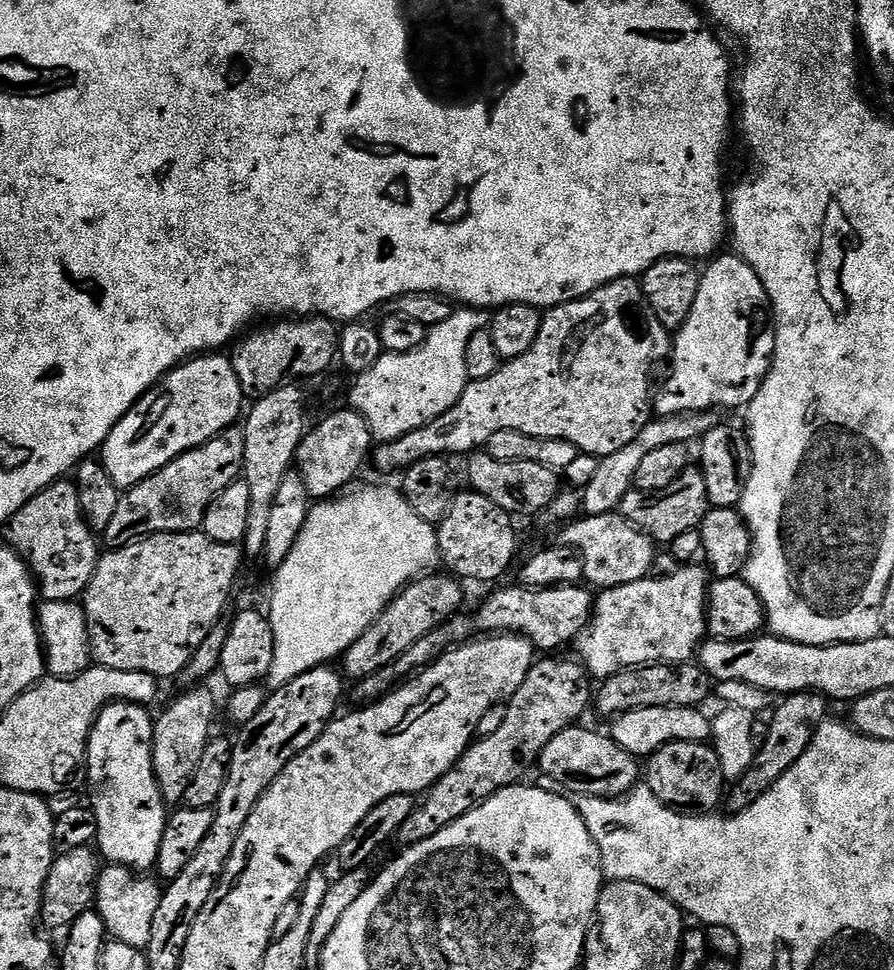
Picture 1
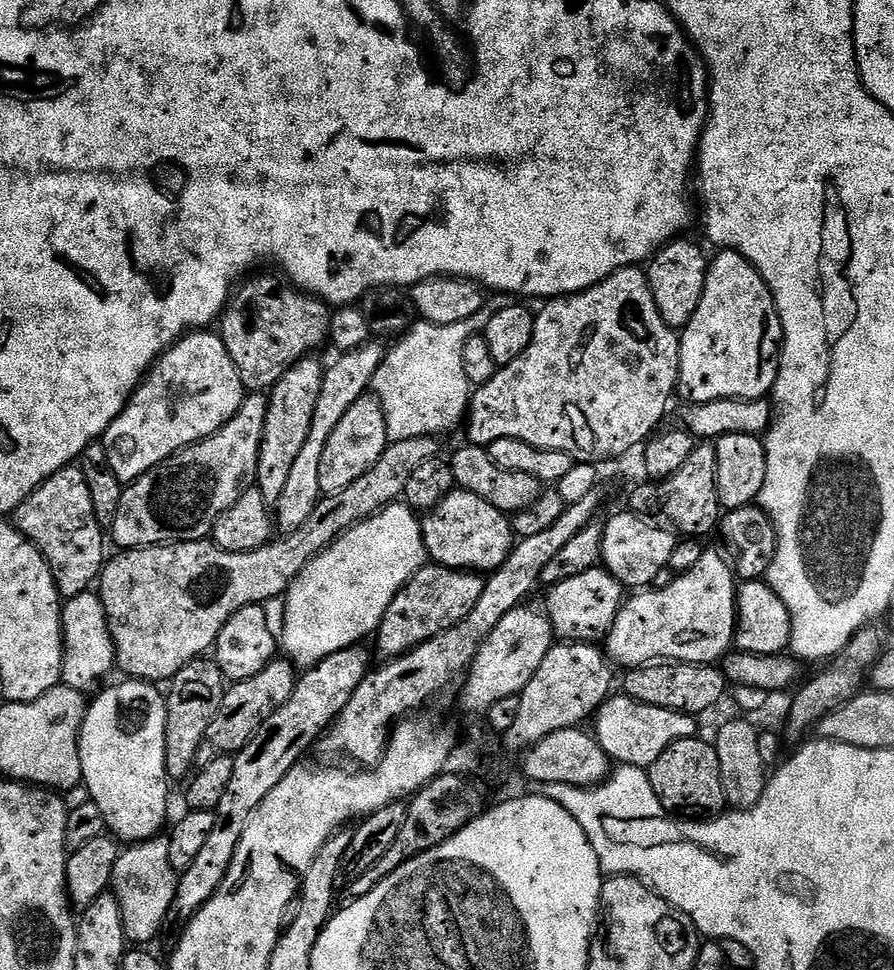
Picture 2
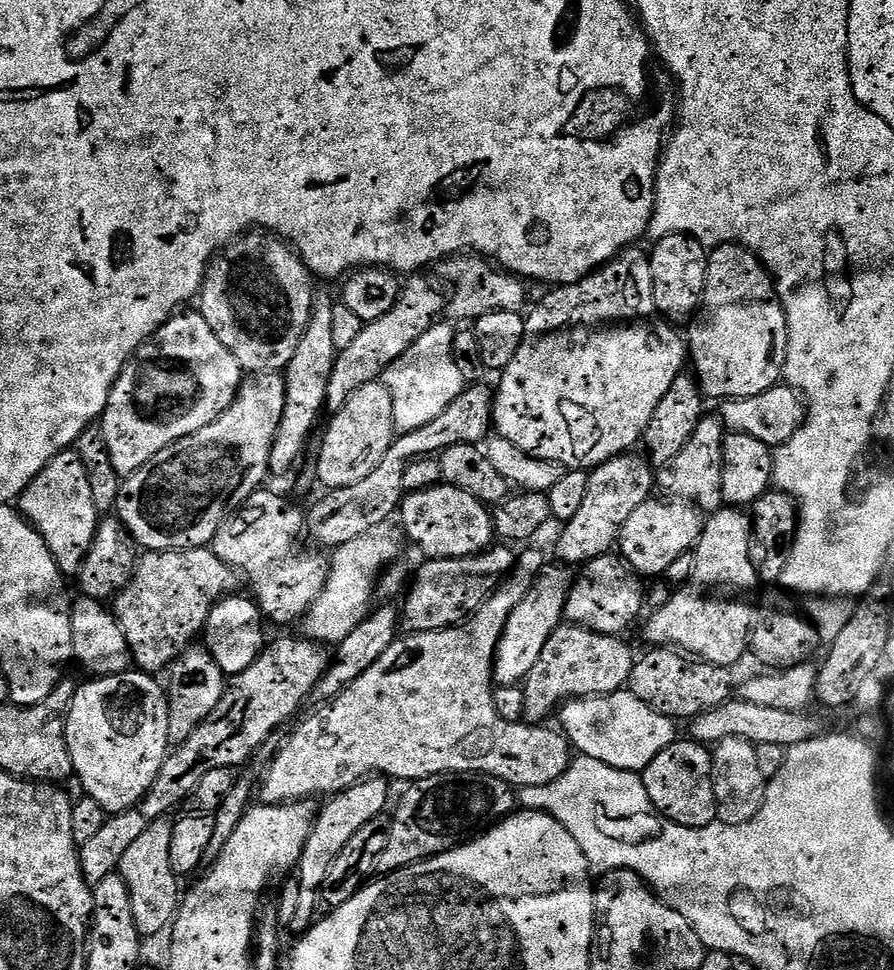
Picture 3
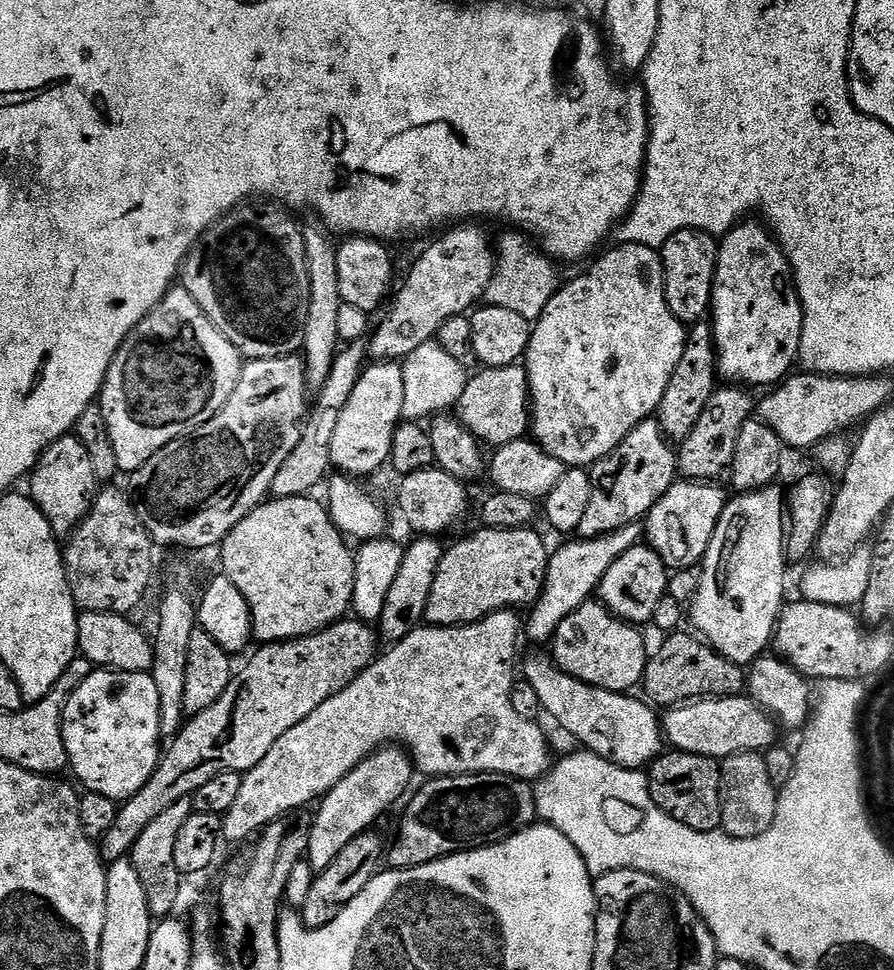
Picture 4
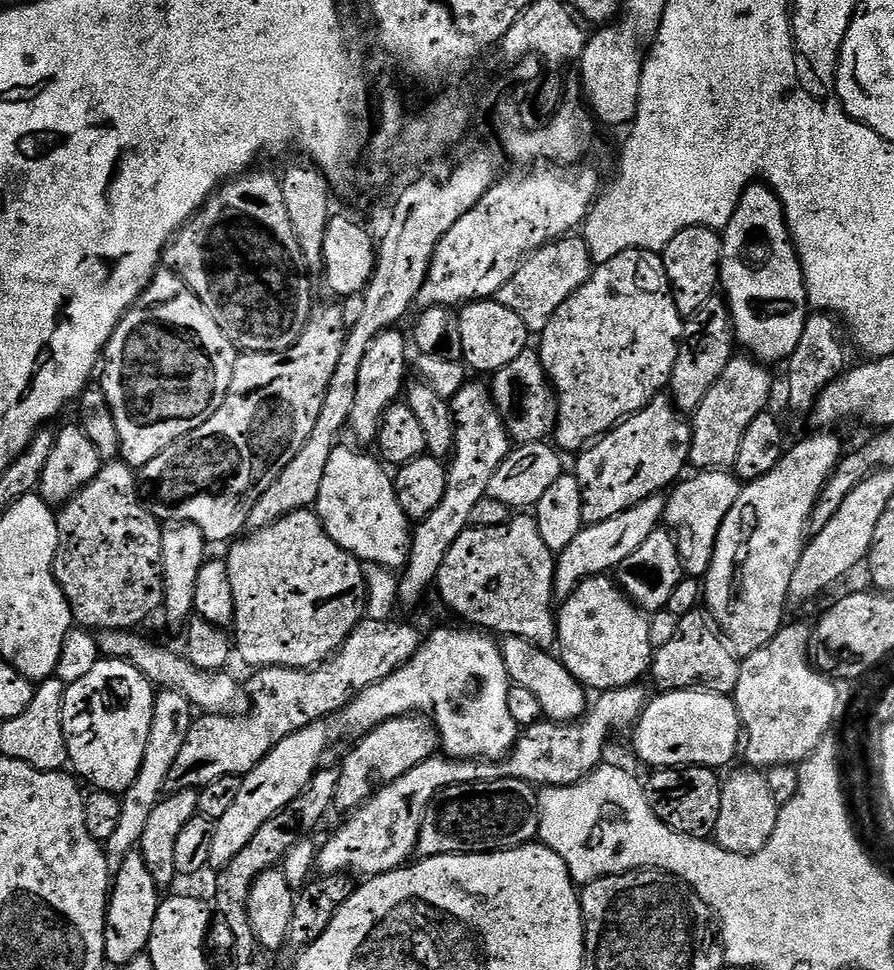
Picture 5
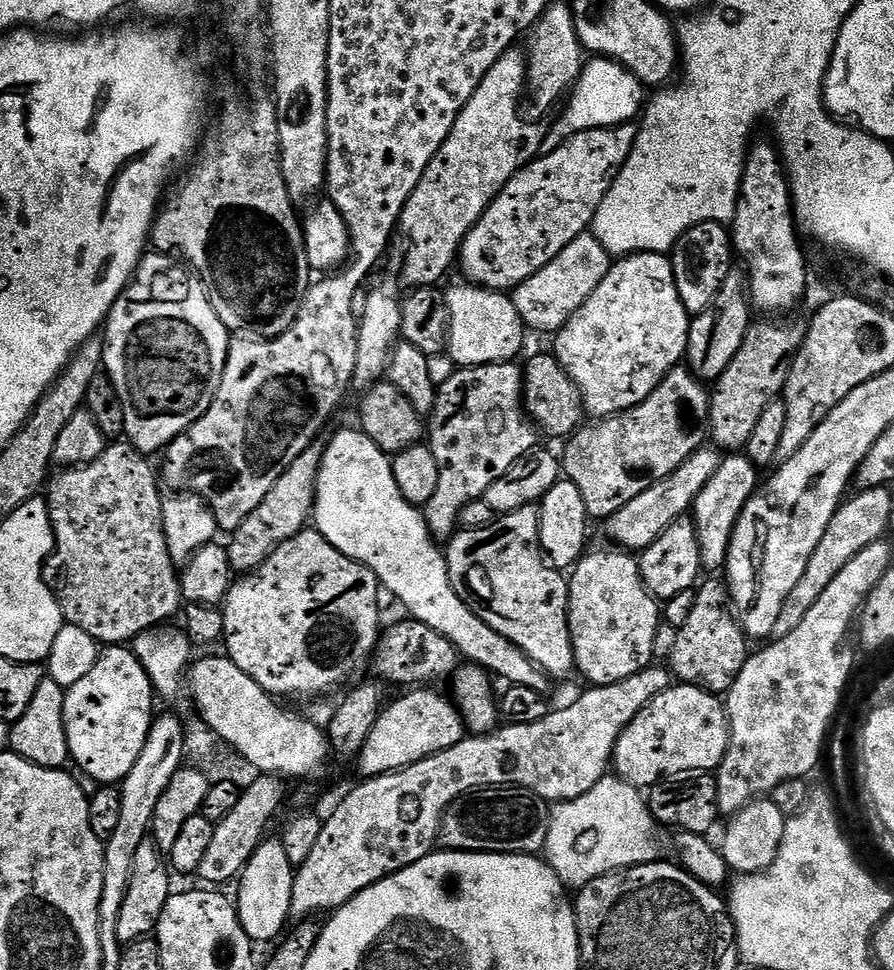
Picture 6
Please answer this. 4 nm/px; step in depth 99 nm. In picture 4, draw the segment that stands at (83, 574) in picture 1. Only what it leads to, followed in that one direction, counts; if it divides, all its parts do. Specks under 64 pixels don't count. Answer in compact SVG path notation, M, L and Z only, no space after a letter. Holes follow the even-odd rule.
M75 434L58 438L40 455L27 484L32 501L38 510L42 510L46 522L50 522L52 531L60 538L71 536L72 531L87 518L98 491L98 482L94 478L90 457L86 455L86 446L82 446Z

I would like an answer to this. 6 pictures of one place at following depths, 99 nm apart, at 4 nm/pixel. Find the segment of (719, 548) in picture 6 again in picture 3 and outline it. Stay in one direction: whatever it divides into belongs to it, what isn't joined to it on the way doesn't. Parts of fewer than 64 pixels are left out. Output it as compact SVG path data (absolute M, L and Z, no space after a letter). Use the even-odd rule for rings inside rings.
M650 498L622 526L618 541L619 555L641 578L660 578L682 554L693 551L704 532L705 517L695 504L679 498Z

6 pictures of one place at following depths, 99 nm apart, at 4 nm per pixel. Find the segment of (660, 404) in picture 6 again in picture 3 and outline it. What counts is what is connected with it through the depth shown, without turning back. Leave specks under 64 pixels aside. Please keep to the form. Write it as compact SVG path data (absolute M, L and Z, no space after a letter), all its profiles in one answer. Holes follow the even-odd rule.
M643 455L615 456L588 472L586 499L578 514L563 525L556 540L555 559L564 566L583 566L594 558L607 556L617 547L622 526L626 526L630 514L638 510L653 495L656 488L656 472Z

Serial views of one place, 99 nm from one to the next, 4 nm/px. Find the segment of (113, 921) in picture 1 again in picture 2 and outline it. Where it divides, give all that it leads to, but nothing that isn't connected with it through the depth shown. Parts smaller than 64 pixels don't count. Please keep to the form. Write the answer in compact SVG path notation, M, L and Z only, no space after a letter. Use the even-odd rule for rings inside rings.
M161 834L144 840L140 844L129 844L114 862L111 895L116 897L122 910L122 926L129 945L148 946L148 943L164 931L166 910L174 902L174 890L178 873L170 866L170 846L168 836Z

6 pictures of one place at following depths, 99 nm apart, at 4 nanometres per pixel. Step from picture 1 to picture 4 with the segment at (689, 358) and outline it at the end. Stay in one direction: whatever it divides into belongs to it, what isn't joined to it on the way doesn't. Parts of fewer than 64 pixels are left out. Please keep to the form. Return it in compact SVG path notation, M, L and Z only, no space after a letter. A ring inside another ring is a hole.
M741 222L725 232L718 244L710 309L712 333L716 339L716 362L719 375L723 379L725 376L728 379L725 381L733 385L775 386L793 371L792 363L795 365L800 355L804 305L796 293L796 285L792 283L792 267L775 236L763 223L748 223Z

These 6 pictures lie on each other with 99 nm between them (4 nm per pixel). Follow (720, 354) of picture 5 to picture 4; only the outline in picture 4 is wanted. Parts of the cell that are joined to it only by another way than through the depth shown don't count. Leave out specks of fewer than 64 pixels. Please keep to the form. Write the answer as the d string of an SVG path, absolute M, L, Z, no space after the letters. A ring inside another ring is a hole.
M701 322L691 325L687 333L682 358L678 366L674 366L670 386L666 386L666 394L662 394L662 402L656 407L654 417L659 422L660 429L664 431L665 436L672 442L690 438L690 430L698 426L698 418L702 418L702 410L706 410L706 402L710 402L710 398L718 387L716 339L712 333L711 323Z

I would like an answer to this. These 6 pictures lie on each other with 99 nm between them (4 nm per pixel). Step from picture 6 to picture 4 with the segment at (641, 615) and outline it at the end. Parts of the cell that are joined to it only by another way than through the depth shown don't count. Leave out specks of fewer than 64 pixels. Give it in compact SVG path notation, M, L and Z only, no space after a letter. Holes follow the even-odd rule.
M593 598L578 606L578 610L558 626L550 641L550 655L557 668L566 674L595 688L628 694L635 684L637 687L643 681L650 655L650 648L644 645L640 632L643 631L637 625L619 620L605 604Z

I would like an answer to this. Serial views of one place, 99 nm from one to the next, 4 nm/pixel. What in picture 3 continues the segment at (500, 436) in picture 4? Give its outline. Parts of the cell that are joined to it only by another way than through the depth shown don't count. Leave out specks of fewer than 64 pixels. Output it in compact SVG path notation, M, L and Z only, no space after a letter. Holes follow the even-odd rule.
M486 384L467 385L464 392L459 394L438 418L409 433L397 435L390 450L386 450L380 465L370 474L366 474L362 482L354 482L354 486L325 491L323 493L325 496L312 509L307 509L307 535L309 537L312 535L321 544L319 545L321 549L335 550L346 542L354 542L354 538L362 538L362 534L374 530L380 524L388 524L391 516L393 519L399 513L400 504L406 495L402 486L406 466L419 456L440 454L448 447L483 443L492 428L493 401L494 392L491 387L486 387Z

